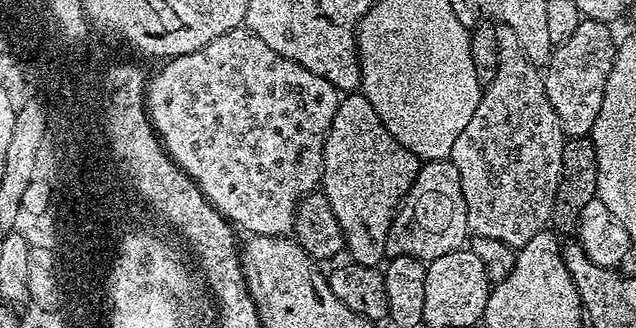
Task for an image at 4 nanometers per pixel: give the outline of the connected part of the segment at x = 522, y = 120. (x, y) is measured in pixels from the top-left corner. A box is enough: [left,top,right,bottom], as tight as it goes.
[449,20,566,250]

